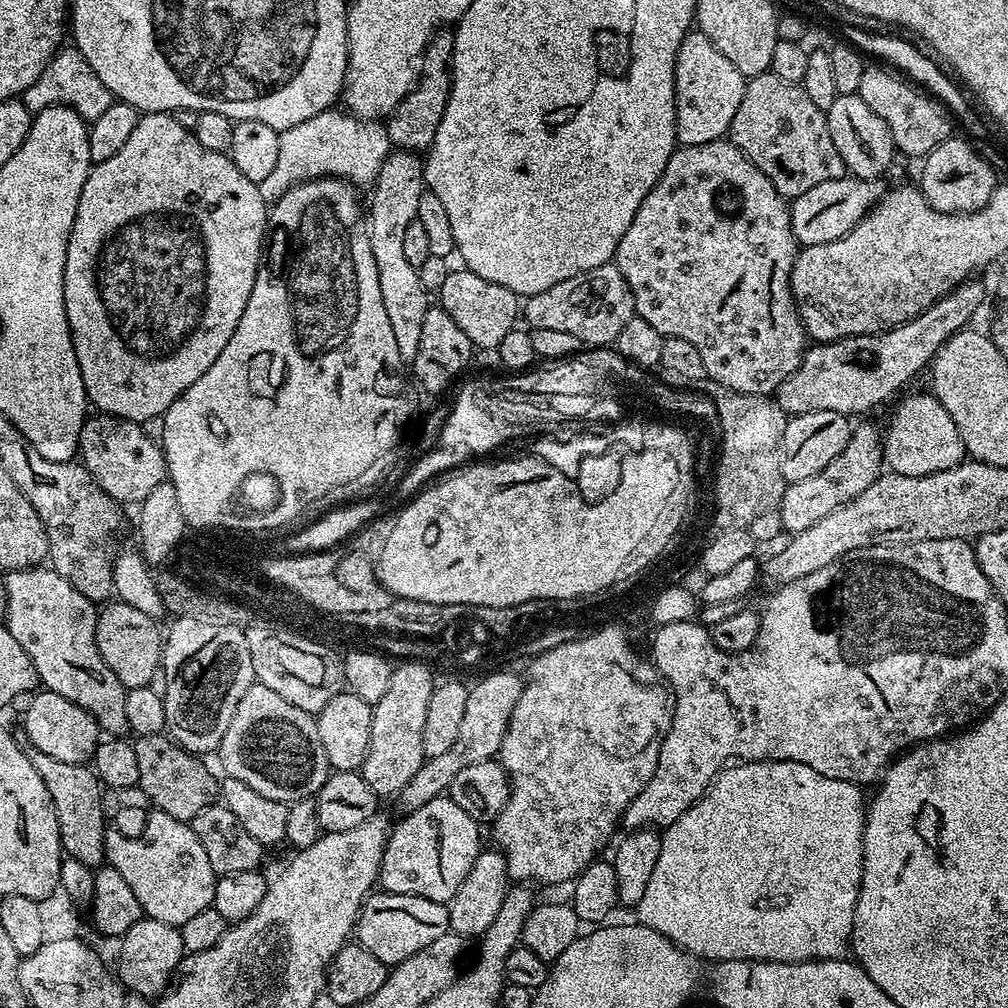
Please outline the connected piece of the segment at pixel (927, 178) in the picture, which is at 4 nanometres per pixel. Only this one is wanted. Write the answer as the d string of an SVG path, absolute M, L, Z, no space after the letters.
M956 139L943 140L923 157L924 169L920 172L918 187L934 210L953 214L977 212L986 206L986 202L990 202L992 192L998 183L998 172L972 144L970 146L966 141Z

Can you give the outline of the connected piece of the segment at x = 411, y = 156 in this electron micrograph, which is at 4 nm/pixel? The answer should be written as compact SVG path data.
M393 150L382 162L382 170L371 189L372 205L366 208L370 250L374 254L374 266L378 266L378 287L382 289L382 302L386 305L386 315L390 317L398 354L404 362L411 362L414 354L418 354L422 322L430 307L430 296L422 286L420 273L410 266L402 246L406 226L416 220L418 198L422 198L424 191L424 160L415 152Z

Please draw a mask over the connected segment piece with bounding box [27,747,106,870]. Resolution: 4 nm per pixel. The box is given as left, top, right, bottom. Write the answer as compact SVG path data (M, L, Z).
M29 747L27 753L34 770L42 774L42 782L46 782L46 790L50 790L50 798L58 814L58 830L65 857L82 862L94 870L99 869L106 860L104 855L105 789L95 771L88 764L58 762L58 758L50 758L50 754L42 754L42 750L34 747Z

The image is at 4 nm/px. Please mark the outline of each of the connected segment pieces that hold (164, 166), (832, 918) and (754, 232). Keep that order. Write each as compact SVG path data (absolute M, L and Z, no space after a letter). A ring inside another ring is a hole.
M166 112L141 115L122 150L106 158L106 162L92 165L82 186L82 198L78 198L78 210L74 214L74 226L66 246L64 305L84 391L89 401L100 407L97 409L101 413L137 422L154 415L163 415L190 385L198 382L198 378L202 378L202 374L214 366L214 358L218 358L218 354L222 354L222 346L230 342L230 334L234 334L234 326L238 326L238 318L242 318L242 310L246 310L246 302L250 302L250 290L254 290L256 275L262 263L262 249L266 244L269 211L269 205L262 202L260 185L250 182L250 178L246 178L242 170L234 166L231 156L214 154L214 150L204 149L192 130L178 125L172 115Z
M753 760L725 767L709 784L702 799L690 806L682 818L663 829L658 863L654 865L654 874L650 874L650 883L646 885L646 894L642 894L642 902L634 906L635 919L704 960L773 960L796 964L800 960L845 959L852 947L852 923L864 861L866 796L864 800L860 792L863 791L857 785L838 778L826 778L826 774L818 774L818 770L810 770L810 766L797 760Z
M721 138L705 144L685 144L677 147L672 153L670 162L666 162L666 170L662 170L662 178L642 198L642 206L638 206L638 214L634 214L634 222L630 222L630 230L622 234L622 242L618 242L614 262L622 270L626 282L632 291L635 315L646 318L654 330L662 335L674 338L686 338L686 342L697 348L698 355L706 365L708 378L720 382L730 390L740 391L742 394L772 396L794 370L802 362L806 351L806 333L804 324L796 309L796 299L792 297L792 267L798 255L798 245L792 227L790 226L790 204L785 196L778 194L778 190L754 166L754 162L742 150L735 148L727 139Z

